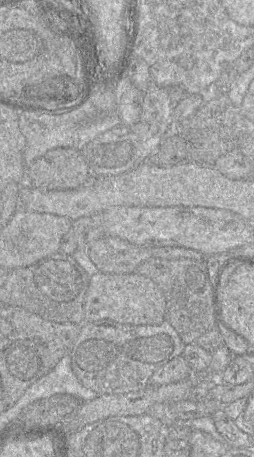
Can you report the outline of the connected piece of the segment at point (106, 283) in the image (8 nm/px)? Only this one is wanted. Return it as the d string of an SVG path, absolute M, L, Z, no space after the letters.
M137 271L128 274L98 272L90 277L84 302L85 321L110 319L130 325L154 325L166 320L166 301L159 286Z

